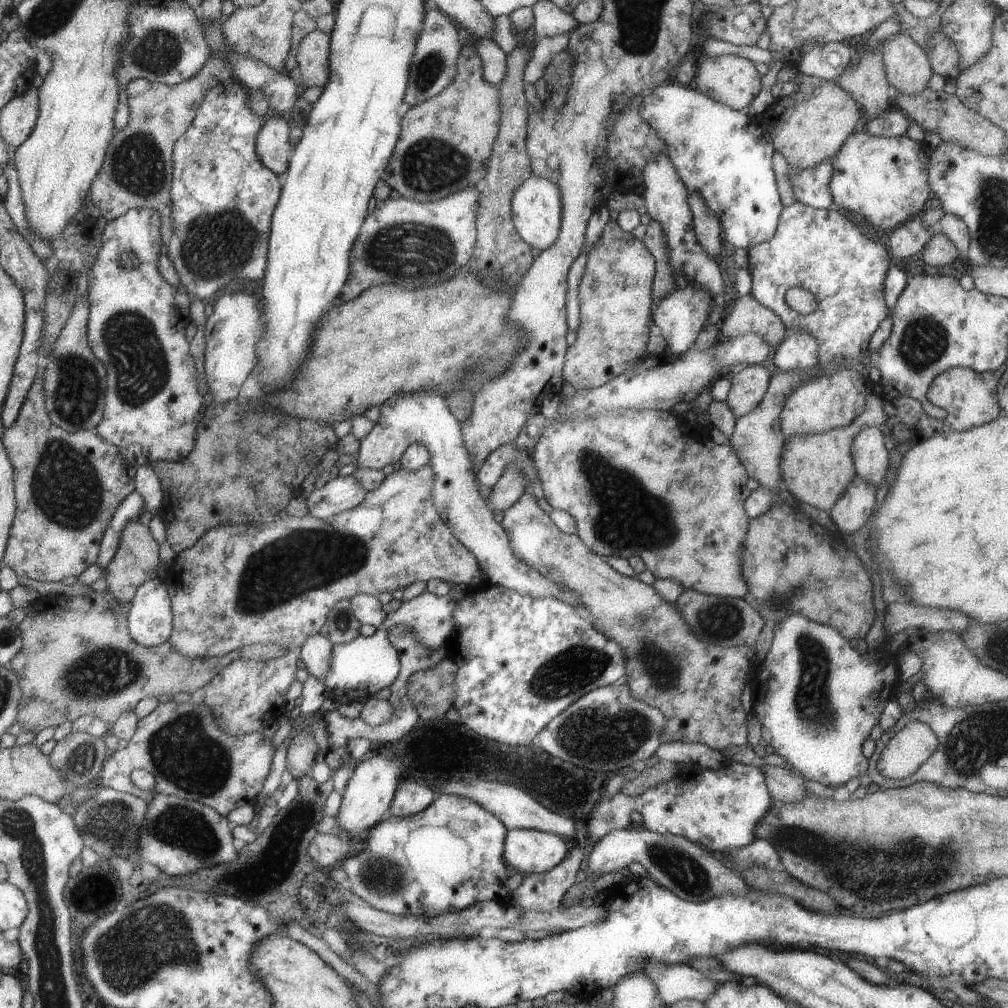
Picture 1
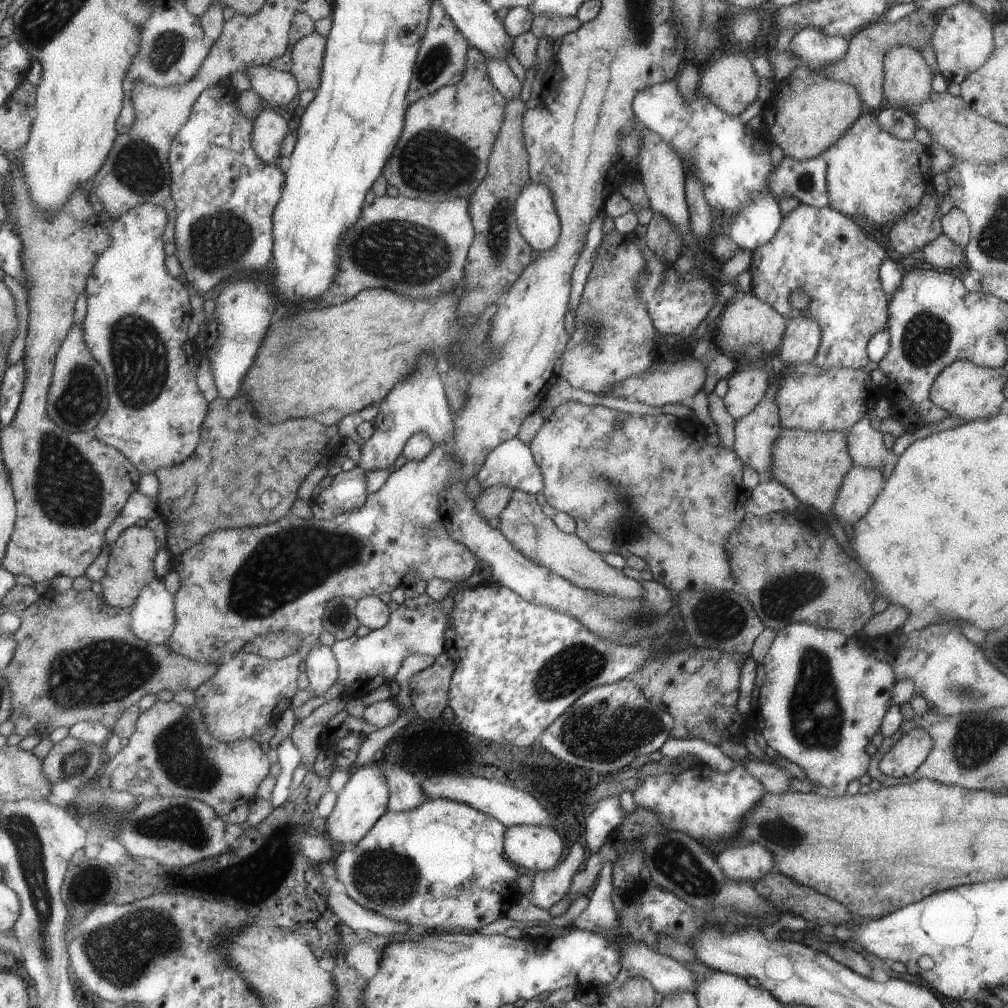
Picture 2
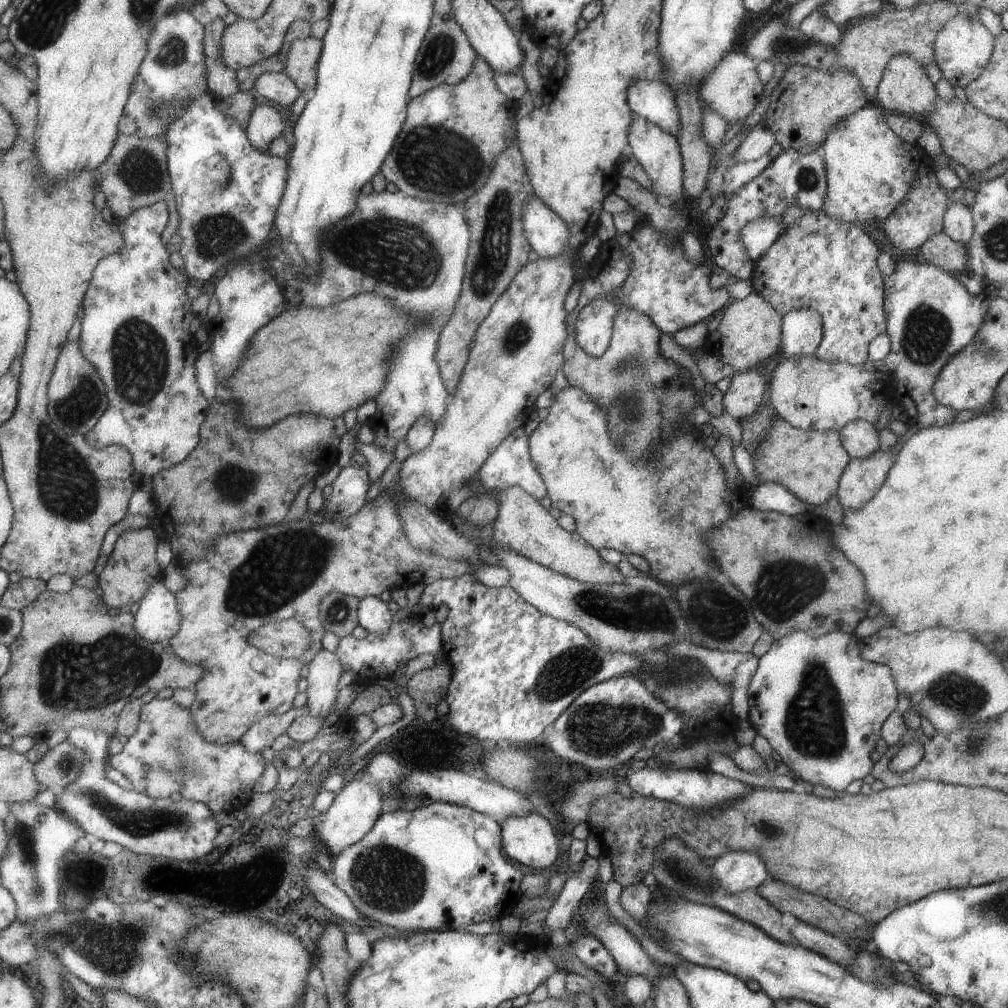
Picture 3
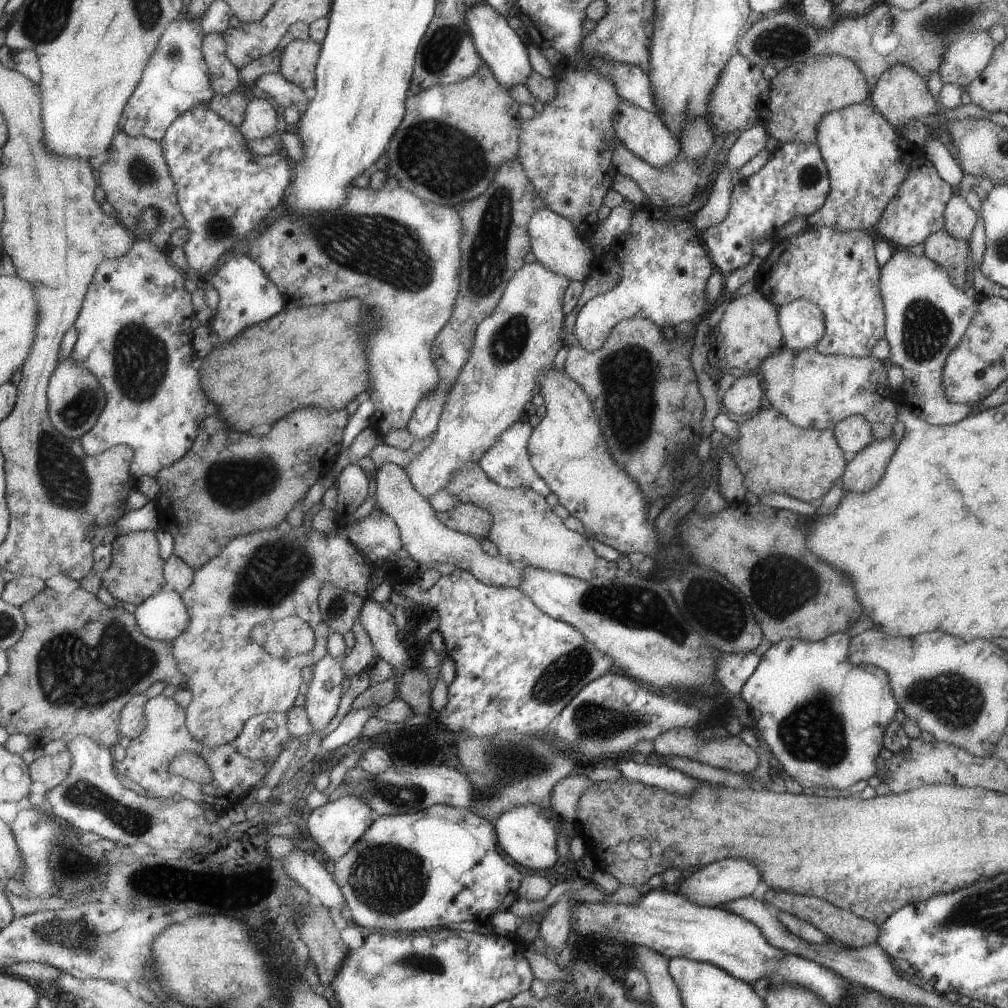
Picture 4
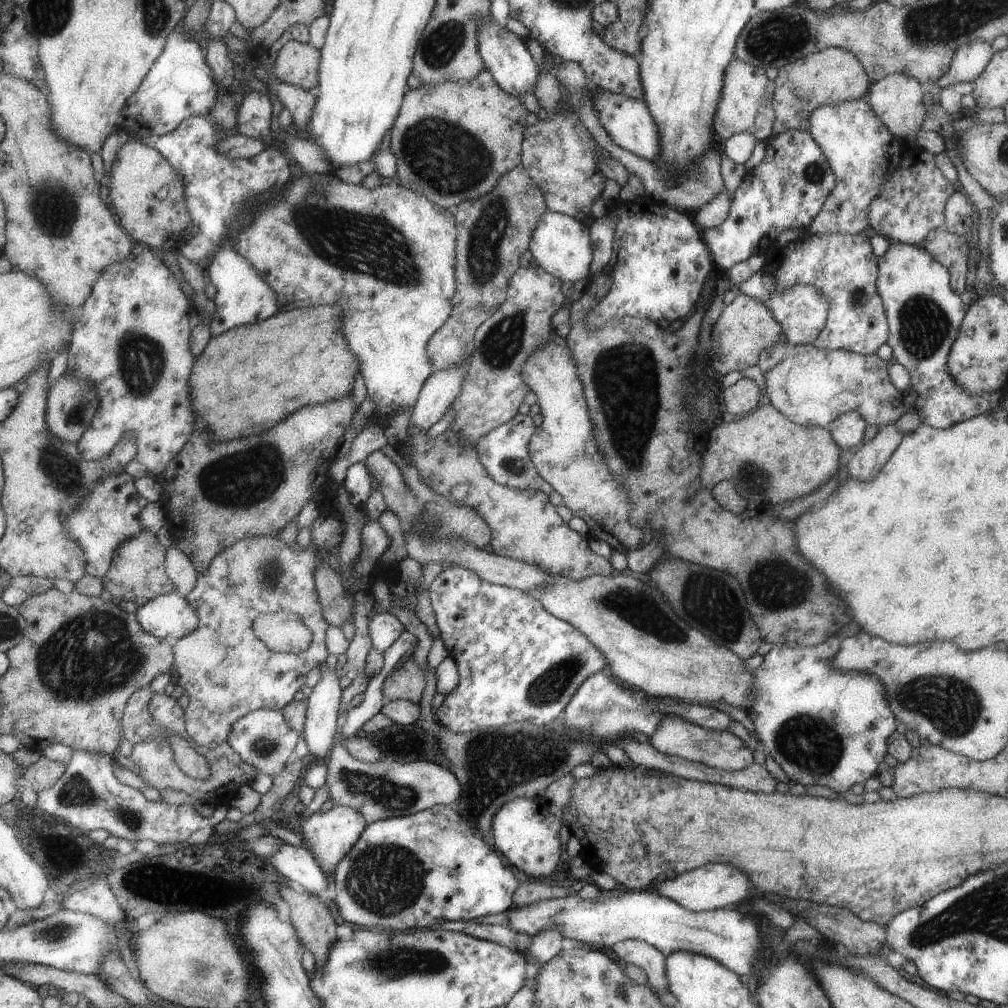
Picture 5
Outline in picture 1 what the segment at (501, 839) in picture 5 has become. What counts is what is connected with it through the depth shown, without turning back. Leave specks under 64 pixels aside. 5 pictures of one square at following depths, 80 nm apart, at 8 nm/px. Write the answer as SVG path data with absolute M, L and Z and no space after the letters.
M511 829L505 836L505 863L523 876L556 867L566 858L565 854L565 842L552 833Z

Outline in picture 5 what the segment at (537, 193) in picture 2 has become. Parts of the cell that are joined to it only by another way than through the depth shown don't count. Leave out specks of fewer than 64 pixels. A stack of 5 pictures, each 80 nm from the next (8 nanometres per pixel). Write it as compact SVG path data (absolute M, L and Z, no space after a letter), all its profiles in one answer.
M549 210L540 216L532 232L527 250L531 252L537 265L545 272L557 277L561 282L577 282L579 278L585 278L589 272L591 260L591 245L587 238L586 226L569 215L554 213Z

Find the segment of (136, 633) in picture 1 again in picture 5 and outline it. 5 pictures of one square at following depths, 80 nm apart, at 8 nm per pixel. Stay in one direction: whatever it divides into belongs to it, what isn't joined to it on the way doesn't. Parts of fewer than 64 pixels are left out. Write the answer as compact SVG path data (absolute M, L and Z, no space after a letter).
M176 591L150 600L136 615L147 632L171 642L190 635L198 621L195 609Z

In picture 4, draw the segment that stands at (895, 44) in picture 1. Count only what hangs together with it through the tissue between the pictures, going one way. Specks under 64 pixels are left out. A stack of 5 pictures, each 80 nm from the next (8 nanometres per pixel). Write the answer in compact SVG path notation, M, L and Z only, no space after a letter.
M899 62L889 67L879 76L872 87L870 103L888 120L893 128L905 124L911 118L921 118L927 114L937 113L939 110L939 108L935 108L935 102L925 86L925 78L920 73L915 72L910 63Z

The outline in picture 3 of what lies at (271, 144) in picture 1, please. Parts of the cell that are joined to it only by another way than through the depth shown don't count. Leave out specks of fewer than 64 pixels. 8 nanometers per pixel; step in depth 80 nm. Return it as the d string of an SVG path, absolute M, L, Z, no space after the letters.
M255 104L249 113L246 126L243 127L253 148L264 152L267 144L282 135L284 127L281 116L272 106Z

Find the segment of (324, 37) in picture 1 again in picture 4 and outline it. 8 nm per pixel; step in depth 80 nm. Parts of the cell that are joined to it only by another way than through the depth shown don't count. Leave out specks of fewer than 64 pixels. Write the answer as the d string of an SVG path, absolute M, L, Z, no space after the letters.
M311 39L292 40L280 54L278 72L285 80L307 90L316 84L315 68L320 56L320 44Z

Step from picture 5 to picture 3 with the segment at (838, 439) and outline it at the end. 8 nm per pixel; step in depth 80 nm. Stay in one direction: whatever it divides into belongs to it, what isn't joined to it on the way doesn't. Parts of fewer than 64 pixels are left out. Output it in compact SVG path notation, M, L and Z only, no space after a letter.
M855 419L845 423L838 430L845 452L851 458L865 458L869 453L881 448L877 437L877 427L869 421Z

